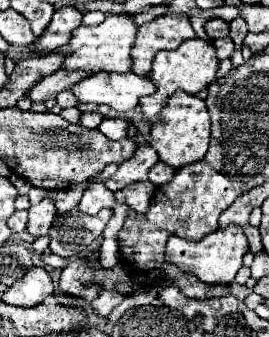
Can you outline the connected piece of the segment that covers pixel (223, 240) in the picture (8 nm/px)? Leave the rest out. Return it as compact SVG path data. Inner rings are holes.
M229 225L225 229L217 229L209 235L205 235L201 241L189 241L179 235L171 235L167 241L167 247L165 247L165 259L171 261L173 265L177 265L181 271L199 277L203 283L227 285L233 281L235 273L239 271L243 253L247 249L249 249L249 245L247 245L247 237L243 235L243 231L237 229L237 225Z

